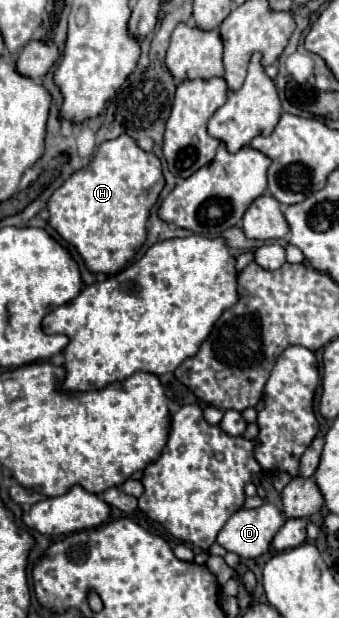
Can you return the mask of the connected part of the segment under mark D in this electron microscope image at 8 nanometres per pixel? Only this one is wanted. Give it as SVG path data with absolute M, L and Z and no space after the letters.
M272 503L258 509L240 509L220 531L218 543L242 559L256 559L270 549L270 541L284 521L284 513Z

